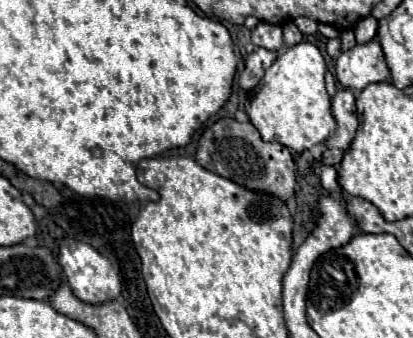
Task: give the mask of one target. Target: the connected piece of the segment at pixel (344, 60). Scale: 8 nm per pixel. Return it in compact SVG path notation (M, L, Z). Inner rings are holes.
M377 40L357 44L343 52L337 62L337 72L343 86L355 86L357 90L363 90L373 82L385 82L389 78L389 68Z

